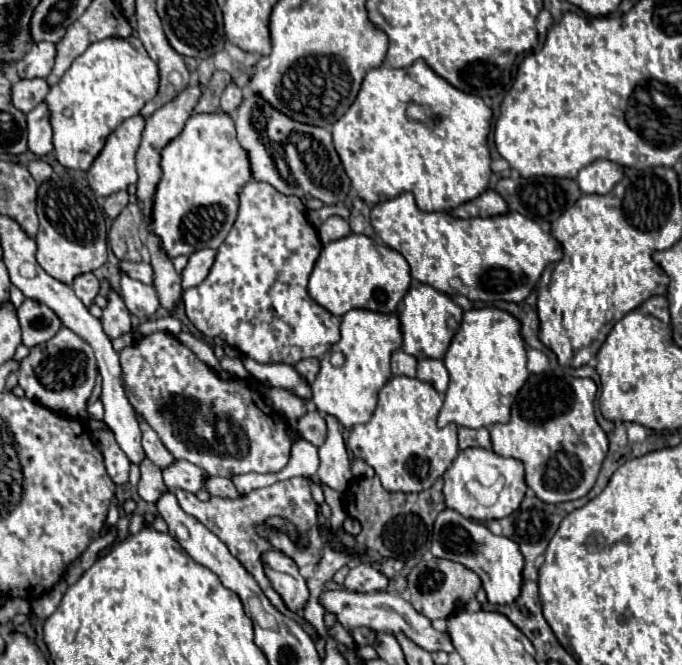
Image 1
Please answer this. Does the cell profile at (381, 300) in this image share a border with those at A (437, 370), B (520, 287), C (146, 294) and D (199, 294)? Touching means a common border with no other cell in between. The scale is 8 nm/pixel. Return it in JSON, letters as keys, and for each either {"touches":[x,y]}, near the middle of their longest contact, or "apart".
{"A":"apart","B":{"touches":[399,253]},"C":"apart","D":{"touches":[311,296]}}

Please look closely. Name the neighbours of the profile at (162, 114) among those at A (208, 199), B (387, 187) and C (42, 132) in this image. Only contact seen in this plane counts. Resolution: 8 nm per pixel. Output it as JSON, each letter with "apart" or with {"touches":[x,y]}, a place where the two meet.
{"A":{"touches":[160,165]},"B":"apart","C":"apart"}

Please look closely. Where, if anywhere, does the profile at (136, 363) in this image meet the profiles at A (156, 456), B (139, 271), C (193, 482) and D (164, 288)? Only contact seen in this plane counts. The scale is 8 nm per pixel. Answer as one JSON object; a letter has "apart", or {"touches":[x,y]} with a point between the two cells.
{"A":{"touches":[156,433]},"B":"apart","C":{"touches":[192,463]},"D":"apart"}

